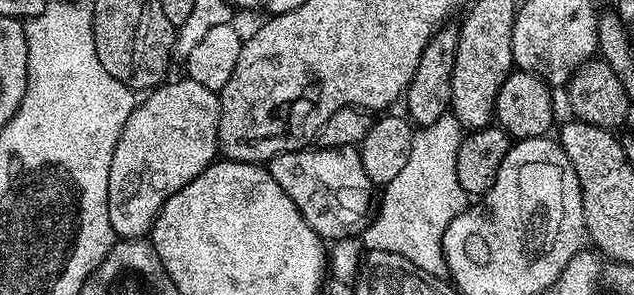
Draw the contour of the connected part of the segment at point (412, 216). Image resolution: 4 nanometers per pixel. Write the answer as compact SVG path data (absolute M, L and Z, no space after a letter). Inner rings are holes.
M452 111L439 115L435 123L422 125L414 132L411 156L399 175L384 186L382 193L385 194L382 197L380 194L369 224L359 234L366 250L395 251L395 255L411 259L411 263L415 263L419 271L427 271L427 275L446 276L443 235L451 219L467 208L467 195L463 187L459 187L459 175L455 171L462 136L461 124Z

